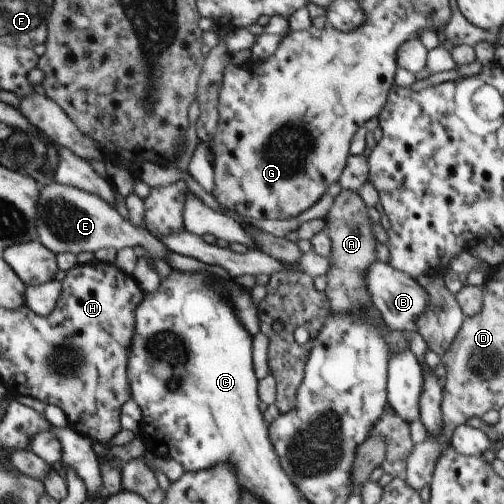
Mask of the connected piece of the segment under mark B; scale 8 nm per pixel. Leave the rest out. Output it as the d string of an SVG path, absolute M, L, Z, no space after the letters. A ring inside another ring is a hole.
M376 260L368 269L366 284L373 299L373 306L380 312L388 328L397 331L408 330L408 332L418 330L417 320L426 312L429 294L417 279L388 263Z

